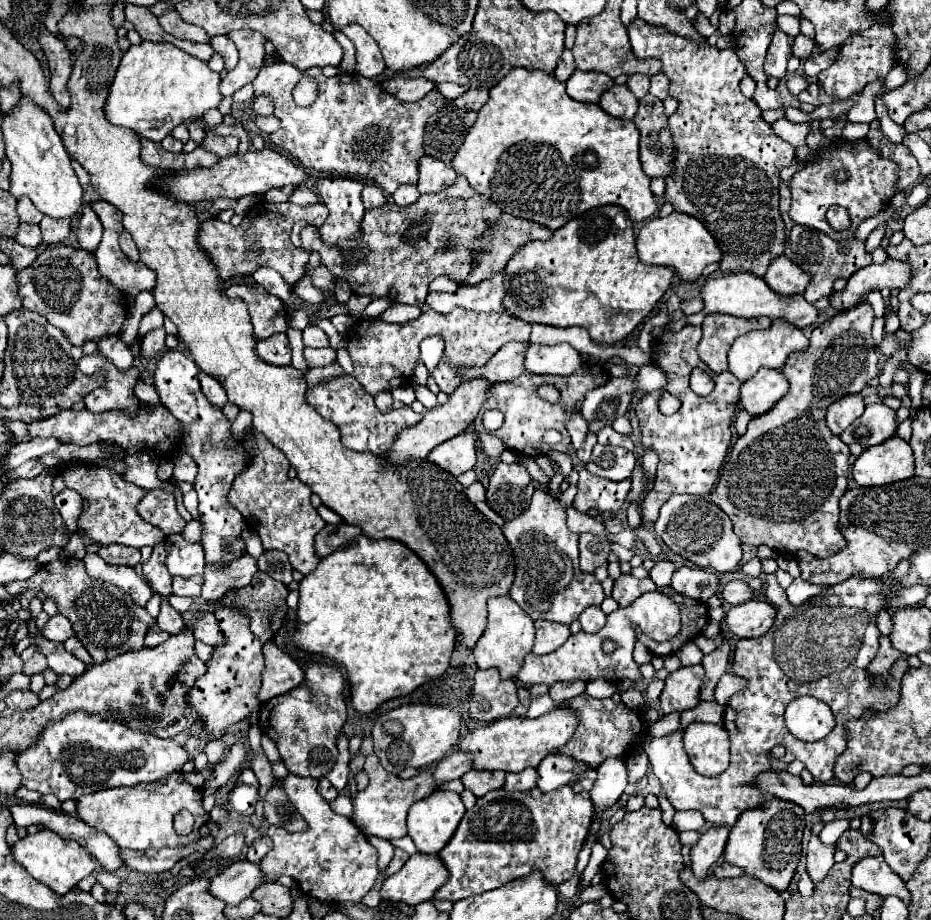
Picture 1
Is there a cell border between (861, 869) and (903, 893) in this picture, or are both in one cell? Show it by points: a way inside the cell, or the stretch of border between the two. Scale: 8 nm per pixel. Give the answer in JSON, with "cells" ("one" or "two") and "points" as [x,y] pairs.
{"cells":"one","points":[[879,887]]}

